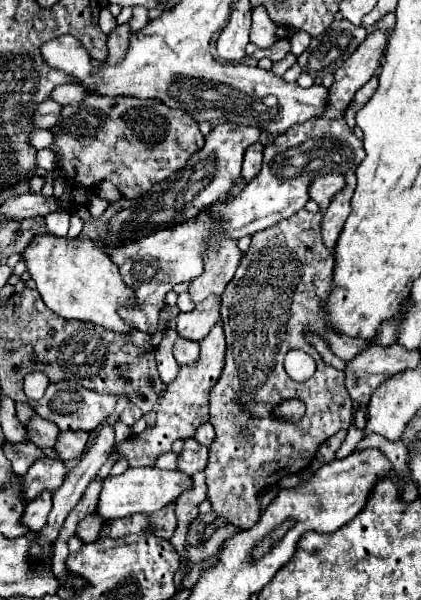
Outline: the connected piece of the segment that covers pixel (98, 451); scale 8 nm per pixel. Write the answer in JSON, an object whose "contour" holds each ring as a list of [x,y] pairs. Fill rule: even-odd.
{"contour":[[[103,425],[101,433],[95,439],[95,443],[91,445],[91,449],[81,457],[81,461],[75,467],[69,469],[67,477],[63,479],[63,485],[53,493],[53,509],[51,509],[47,527],[41,529],[43,535],[47,535],[47,539],[53,539],[53,541],[57,539],[65,517],[79,503],[87,485],[97,477],[99,469],[107,461],[113,447],[115,447],[113,425]]]}

